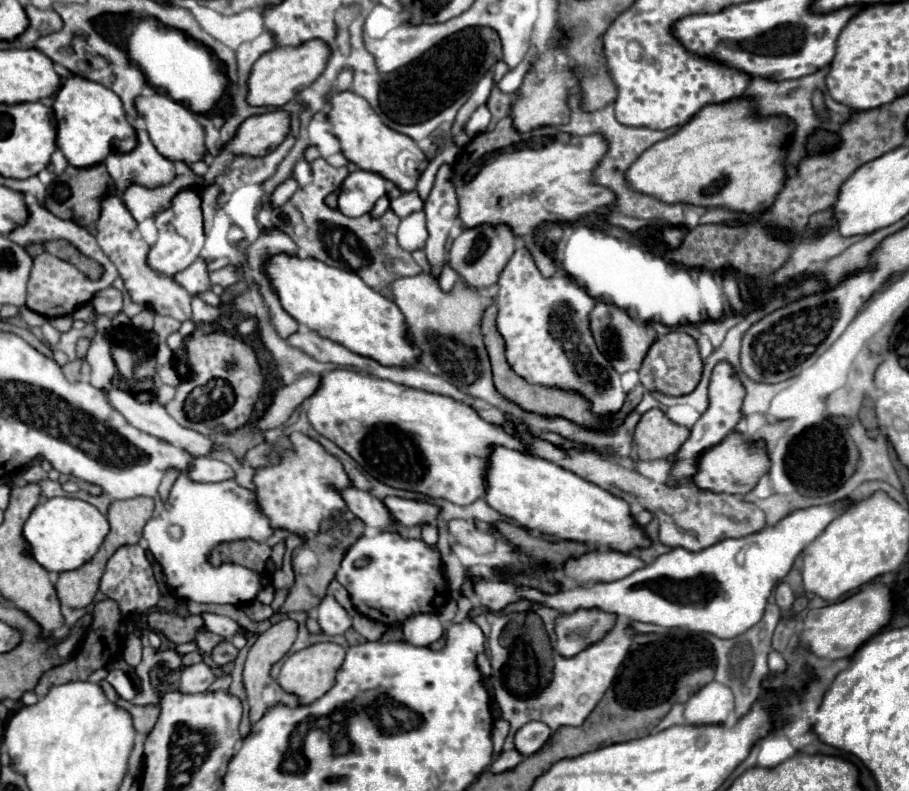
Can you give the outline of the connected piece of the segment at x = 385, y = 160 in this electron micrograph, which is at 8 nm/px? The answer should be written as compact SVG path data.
M334 92L330 94L330 102L332 102L332 110L328 112L328 120L334 128L334 136L342 144L344 156L350 162L354 162L360 170L368 170L384 176L400 192L414 190L422 172L428 166L428 158L424 150L410 136L400 134L390 126L386 126L362 96L354 92Z

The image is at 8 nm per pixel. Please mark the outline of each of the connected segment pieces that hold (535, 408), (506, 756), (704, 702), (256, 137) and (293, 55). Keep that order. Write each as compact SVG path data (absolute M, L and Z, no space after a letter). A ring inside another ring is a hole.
M490 306L486 312L484 312L484 318L482 318L482 336L484 336L484 344L486 344L486 350L488 350L488 356L490 356L490 362L492 362L492 372L494 372L494 384L496 384L496 390L500 394L504 394L508 400L516 402L518 406L522 406L524 410L530 410L530 412L536 412L536 414L544 414L544 416L564 416L576 424L582 424L582 426L598 426L598 418L594 412L592 412L592 404L588 404L588 400L584 400L584 396L580 396L578 392L568 392L568 390L560 390L560 388L548 388L548 386L542 386L542 384L530 384L526 382L524 378L516 376L516 372L512 372L506 356L504 356L504 338L500 336L498 328L496 328L496 306Z
M516 750L502 752L502 754L492 762L490 772L492 772L492 774L498 774L498 772L504 772L504 770L510 770L510 768L514 768L520 760L522 760L522 756L520 756Z
M710 682L700 688L684 710L686 724L724 724L728 714L734 710L734 696L726 684Z
M286 110L264 112L250 116L242 122L236 136L226 144L226 148L214 158L208 172L204 174L206 184L212 184L218 174L224 172L224 166L232 162L234 156L266 156L278 148L290 132L290 114Z
M308 40L300 44L300 48L284 48L278 46L258 58L254 64L254 70L248 80L248 102L252 106L284 106L288 100L298 96L300 90L304 90L320 72L324 72L324 64L328 62L330 48L324 44L324 40Z

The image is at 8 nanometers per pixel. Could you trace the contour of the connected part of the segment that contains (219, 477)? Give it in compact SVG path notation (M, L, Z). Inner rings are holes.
M204 456L204 458L196 458L194 468L188 472L188 476L196 482L222 482L234 478L234 470L226 462Z

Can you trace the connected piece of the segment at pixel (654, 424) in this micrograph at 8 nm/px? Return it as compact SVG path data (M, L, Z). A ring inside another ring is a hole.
M652 408L638 422L634 440L638 444L640 460L666 460L680 450L688 436L688 428L668 420L660 408Z

